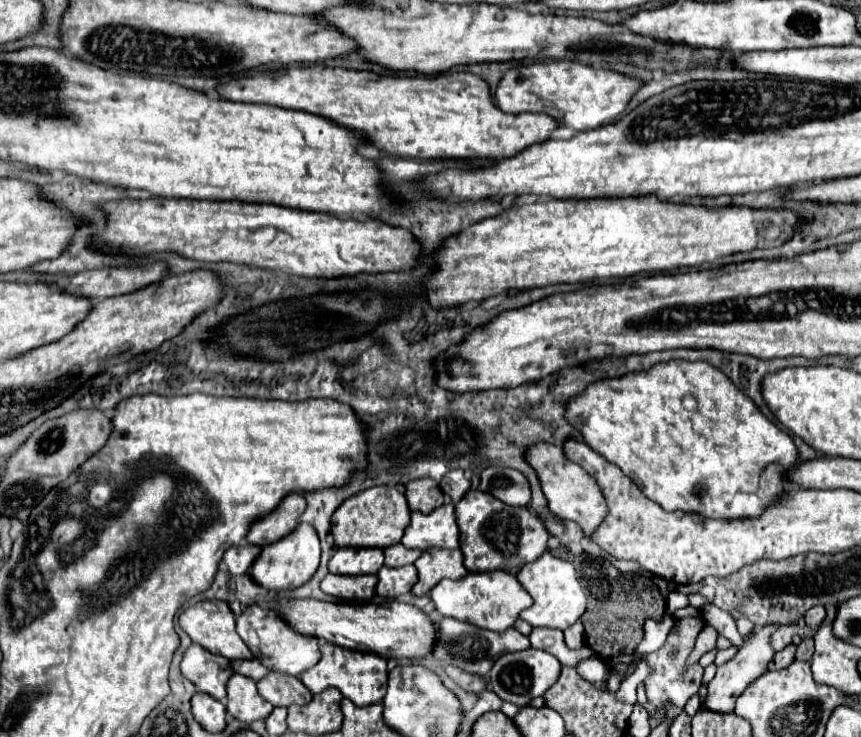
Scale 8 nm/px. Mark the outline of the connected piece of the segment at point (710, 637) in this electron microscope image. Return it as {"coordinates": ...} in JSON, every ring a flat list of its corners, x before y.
{"coordinates":[[706,625,699,633,695,647,688,658,688,666,698,661,701,656,715,647,718,632,712,626]]}

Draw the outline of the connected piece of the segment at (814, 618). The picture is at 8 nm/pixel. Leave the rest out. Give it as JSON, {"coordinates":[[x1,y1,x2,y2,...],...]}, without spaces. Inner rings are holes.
{"coordinates":[[816,605,816,607,812,607,812,609,808,609,808,611,806,611,804,621,806,621,806,625,808,625,808,627,816,629,816,627,820,627,820,625,822,625,824,617,826,617,826,609,824,609,822,605]]}

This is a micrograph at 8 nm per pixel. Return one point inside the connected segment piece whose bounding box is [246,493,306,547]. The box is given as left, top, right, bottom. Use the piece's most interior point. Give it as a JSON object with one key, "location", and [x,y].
{"location":[273,527]}

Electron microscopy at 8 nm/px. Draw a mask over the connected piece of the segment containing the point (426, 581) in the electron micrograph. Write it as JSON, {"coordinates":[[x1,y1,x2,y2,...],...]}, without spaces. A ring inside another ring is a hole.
{"coordinates":[[430,549,414,563,418,569,418,583,414,585,414,595,426,595,444,577,462,579,468,571,462,563,462,551,457,549]]}

